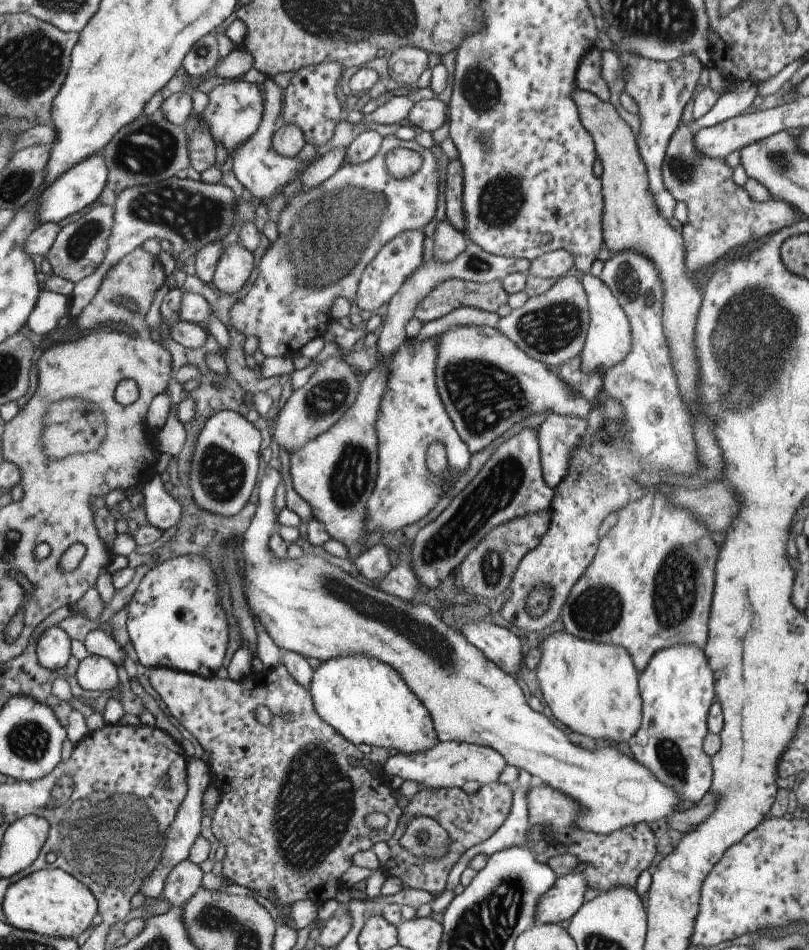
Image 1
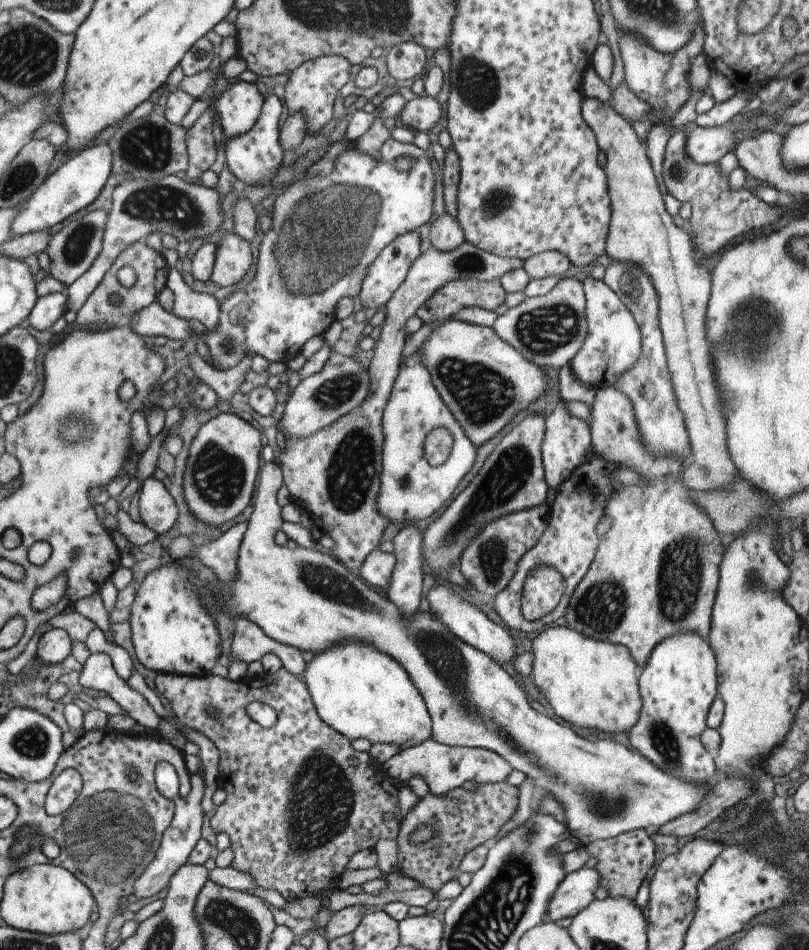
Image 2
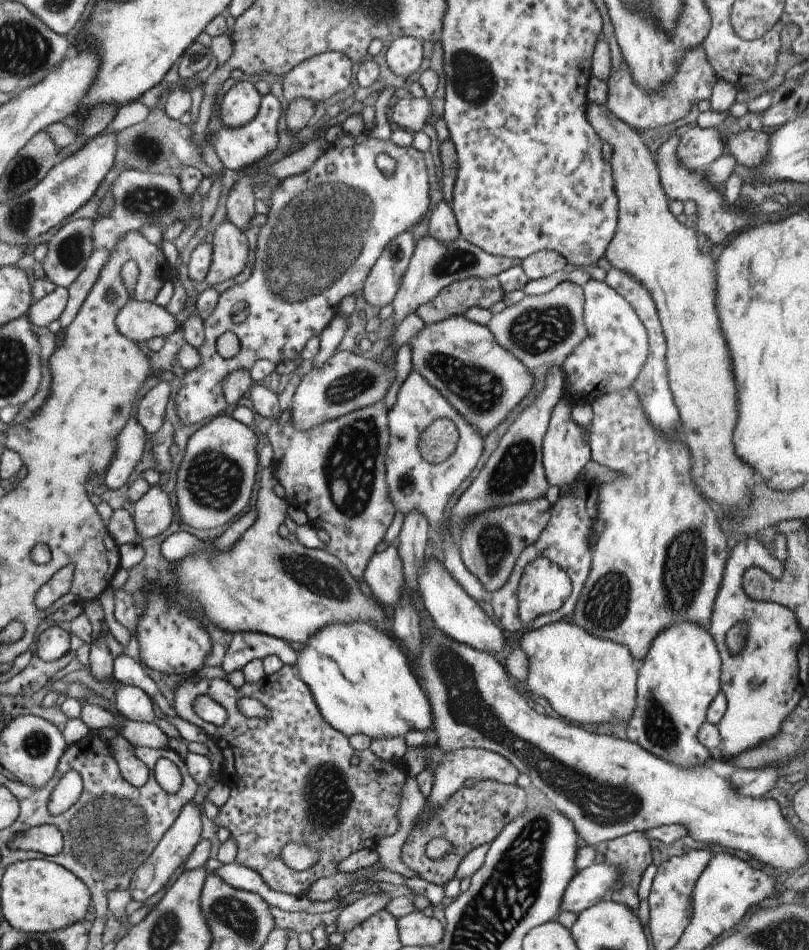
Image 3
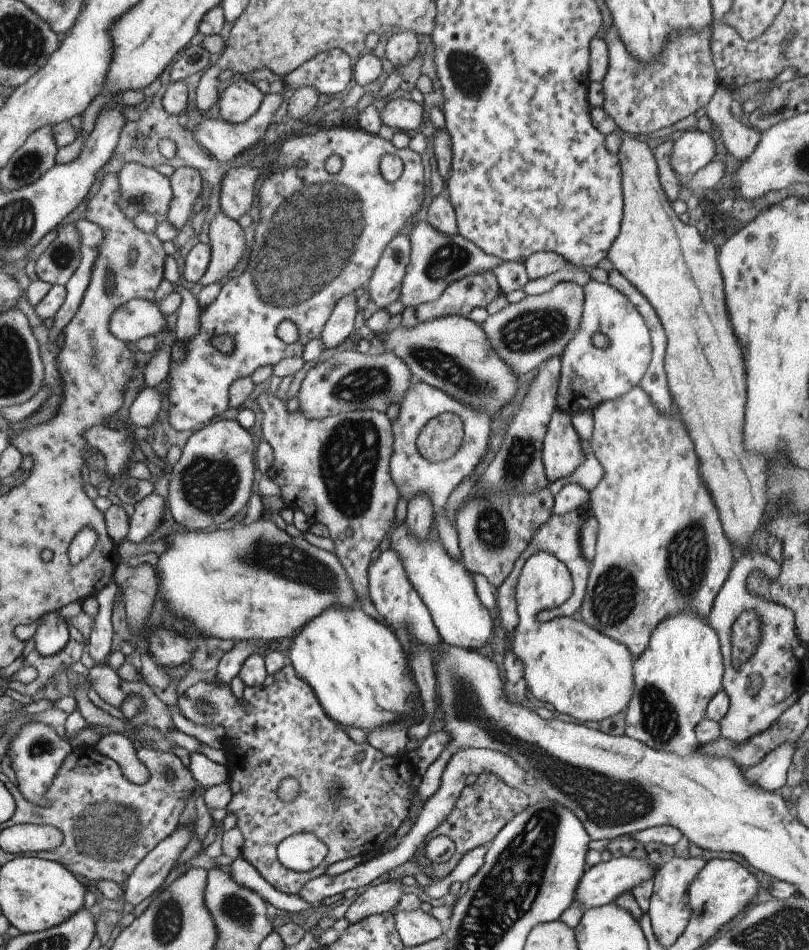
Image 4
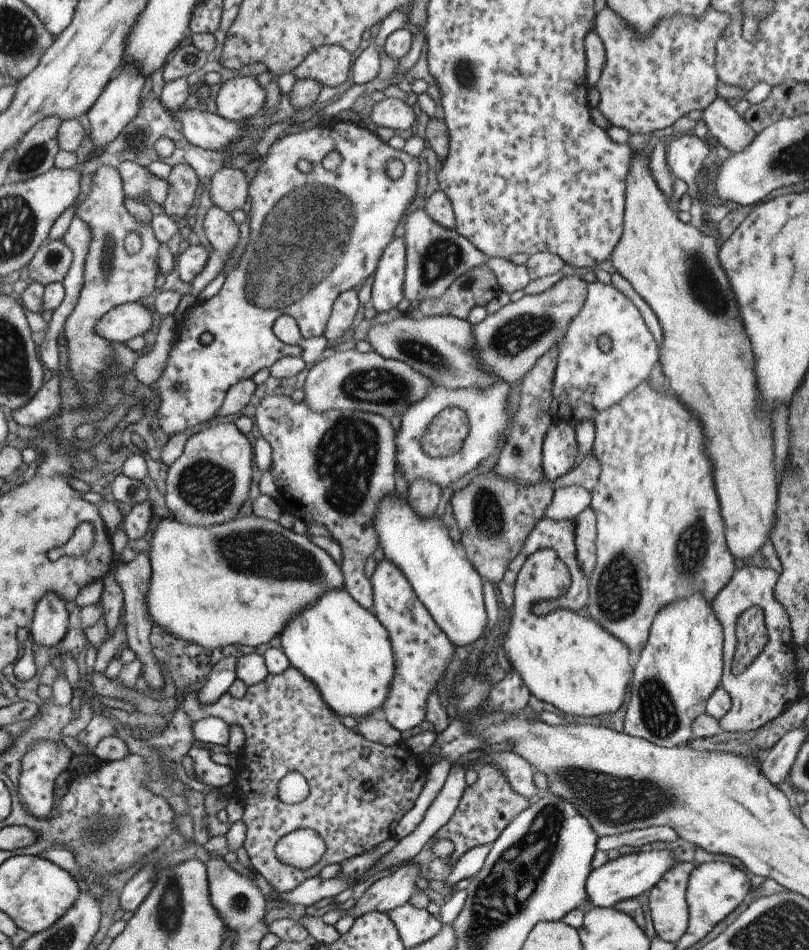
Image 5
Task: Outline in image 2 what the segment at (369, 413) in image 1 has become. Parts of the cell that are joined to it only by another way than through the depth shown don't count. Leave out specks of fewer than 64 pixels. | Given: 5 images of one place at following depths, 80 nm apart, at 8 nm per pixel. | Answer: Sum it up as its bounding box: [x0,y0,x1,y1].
[278,242,523,574]

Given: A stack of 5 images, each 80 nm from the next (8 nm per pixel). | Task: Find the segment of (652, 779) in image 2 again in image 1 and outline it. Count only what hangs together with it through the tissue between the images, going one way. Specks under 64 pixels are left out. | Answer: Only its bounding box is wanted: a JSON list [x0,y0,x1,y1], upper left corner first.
[241,467,678,835]

